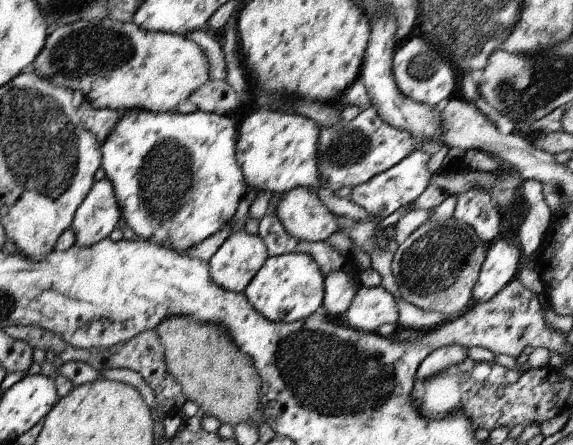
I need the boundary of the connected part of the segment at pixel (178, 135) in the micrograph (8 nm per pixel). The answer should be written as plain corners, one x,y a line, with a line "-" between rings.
142,109
122,112
118,124
101,146
105,178
95,182
71,224
75,234
74,245
89,247
106,239
122,215
136,238
179,253
222,231
231,222
238,203
248,191
242,166
236,162
238,133
230,114
224,118
224,115
200,109
187,114
171,111
153,113

